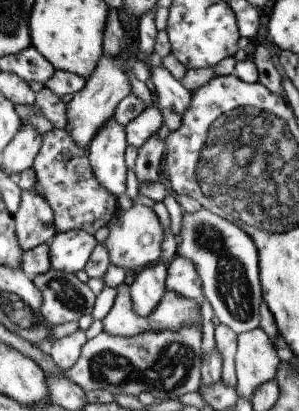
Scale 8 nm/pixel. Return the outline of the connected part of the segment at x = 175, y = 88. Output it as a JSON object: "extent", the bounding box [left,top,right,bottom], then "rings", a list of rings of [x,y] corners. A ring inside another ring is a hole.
{"extent":[149,65,191,116],"rings":[[[162,65],[150,68],[149,79],[155,94],[154,104],[158,108],[172,106],[172,110],[181,116],[188,106],[191,92],[187,91]]]}

